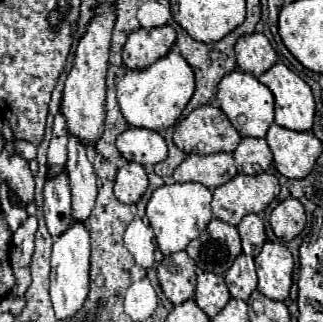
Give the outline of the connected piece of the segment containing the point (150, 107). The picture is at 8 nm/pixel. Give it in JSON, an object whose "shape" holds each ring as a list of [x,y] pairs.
{"shape":[[[173,48],[167,56],[159,58],[143,70],[129,70],[117,82],[117,102],[121,106],[123,118],[137,128],[147,128],[163,132],[169,126],[175,126],[183,108],[191,100],[195,90],[195,76],[187,60]]]}

